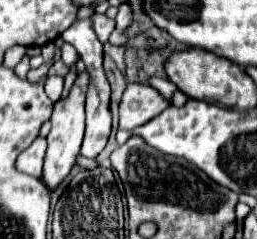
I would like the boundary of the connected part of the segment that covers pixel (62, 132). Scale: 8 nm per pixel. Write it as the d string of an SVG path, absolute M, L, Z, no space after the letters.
M86 70L80 72L70 90L70 96L66 100L58 100L54 104L54 112L50 118L52 130L48 134L48 150L46 150L44 172L42 172L42 182L46 184L48 190L56 190L60 186L60 182L70 174L72 166L76 164L76 156L80 152L80 144L82 144L82 136L84 136L84 100L86 100L88 82L90 82L90 74Z

